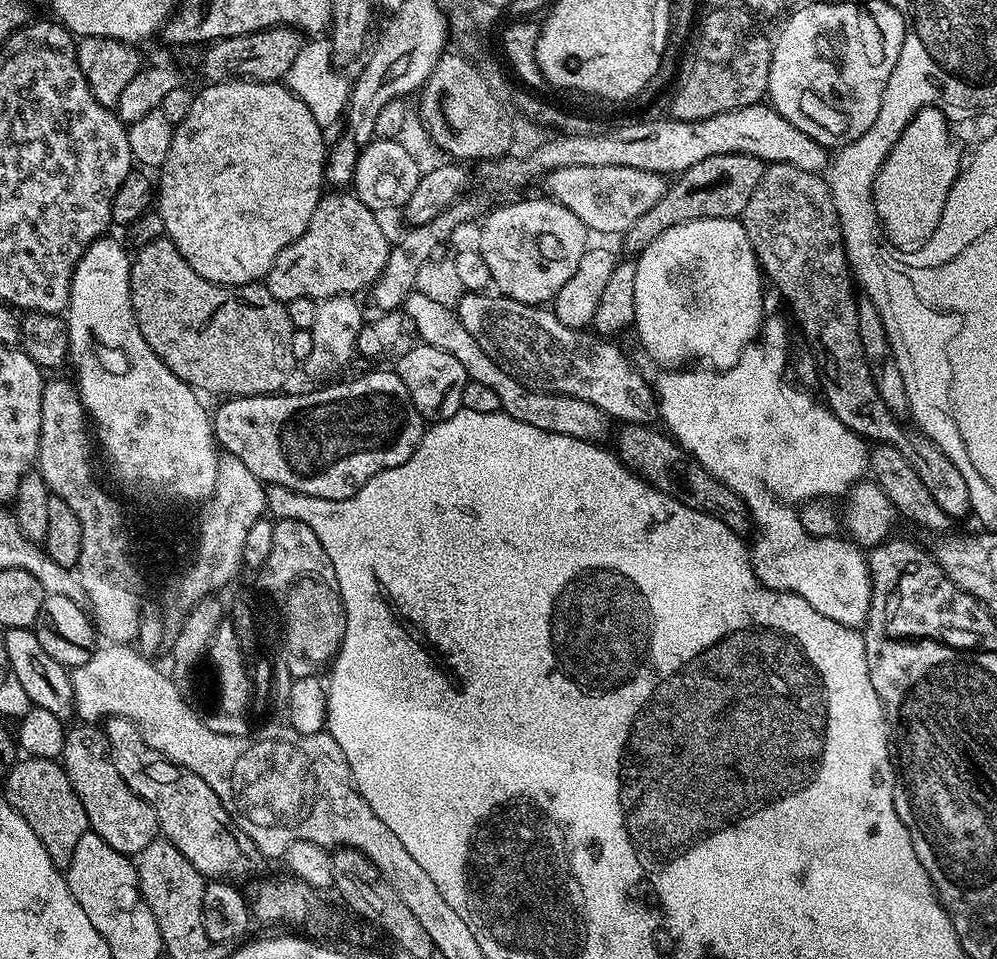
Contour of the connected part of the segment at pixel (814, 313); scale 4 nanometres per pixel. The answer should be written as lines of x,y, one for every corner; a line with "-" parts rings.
769,163
754,194
750,194
750,202
746,202
742,223
763,275
770,281
771,287
773,284
788,299
796,314
796,320
800,323
809,346
812,347
809,348
811,355
818,358
818,376
822,384
824,380
823,399
831,412
851,432
864,437
865,441
889,444
898,449
902,458
906,458
906,462
914,466
914,474
922,478
922,483
925,484
926,490
930,490
934,502
938,502
938,506
942,506
942,510
946,510
948,516
967,517
972,507
970,490
966,490
962,473
954,467
950,458
946,458
946,454
942,454
942,450
938,450
938,446
934,446
934,442
930,442
930,438
926,438
915,427
907,428
904,422
894,418
886,402
880,400
878,390
874,386
870,366
866,366
866,358
862,354
862,338
858,338
858,292
854,287
854,277
849,268
842,230
827,179
810,170
798,170
798,166

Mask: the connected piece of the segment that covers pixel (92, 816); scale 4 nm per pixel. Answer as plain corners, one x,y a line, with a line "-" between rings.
92,722
77,725
77,728
69,727
65,731
62,763
64,772
70,778
70,786
74,786
74,794
78,794
78,802
82,802
82,810
86,810
88,827
97,832
102,842
114,846
114,850
129,858
135,857
158,838
158,818
152,807
134,794
126,782
122,782
122,774
118,774
112,754
108,751
103,727

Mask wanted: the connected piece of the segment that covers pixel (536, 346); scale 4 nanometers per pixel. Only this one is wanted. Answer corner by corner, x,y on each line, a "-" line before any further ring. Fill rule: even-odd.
479,293
461,295
454,311
460,317
462,326
466,326
470,334
474,334
478,346
482,346
482,350
486,350
486,354
490,354
490,358
494,358
494,362
502,366
502,370
518,378
518,382
539,392
570,394
574,398
582,398
582,402
598,406
598,410
602,410
613,421
620,420
619,422
624,424
651,425
657,419
658,397
653,385
612,345
612,342
588,330
562,326
555,311
547,307
523,304
503,294
488,295

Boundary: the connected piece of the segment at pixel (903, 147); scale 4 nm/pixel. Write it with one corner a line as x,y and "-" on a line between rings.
929,102
905,120
901,137
881,161
879,179
870,186
874,216
884,216
886,226
898,244
914,244
928,236
940,214
948,184
958,176
958,152
954,150
954,140
948,140
946,136
942,118
944,110
940,110
940,104
934,106

